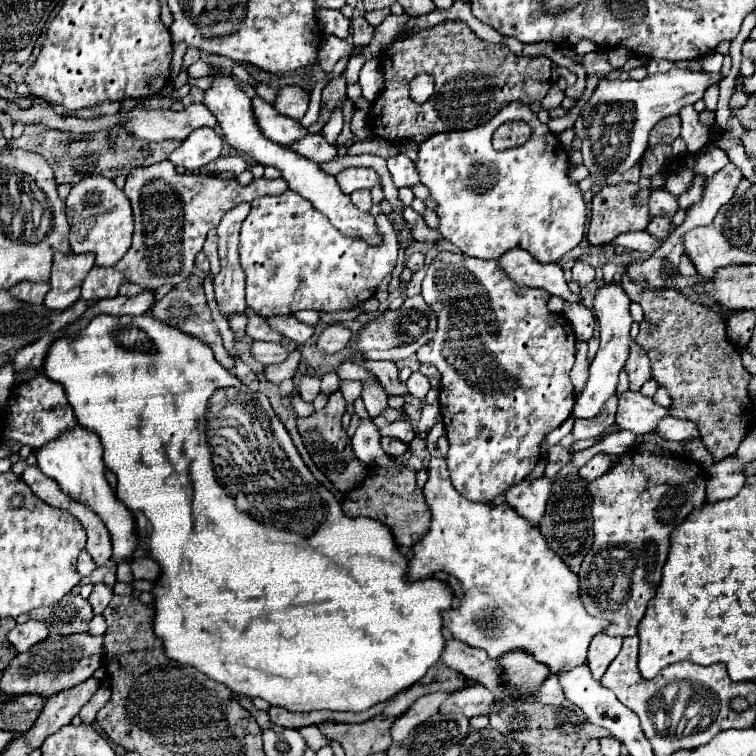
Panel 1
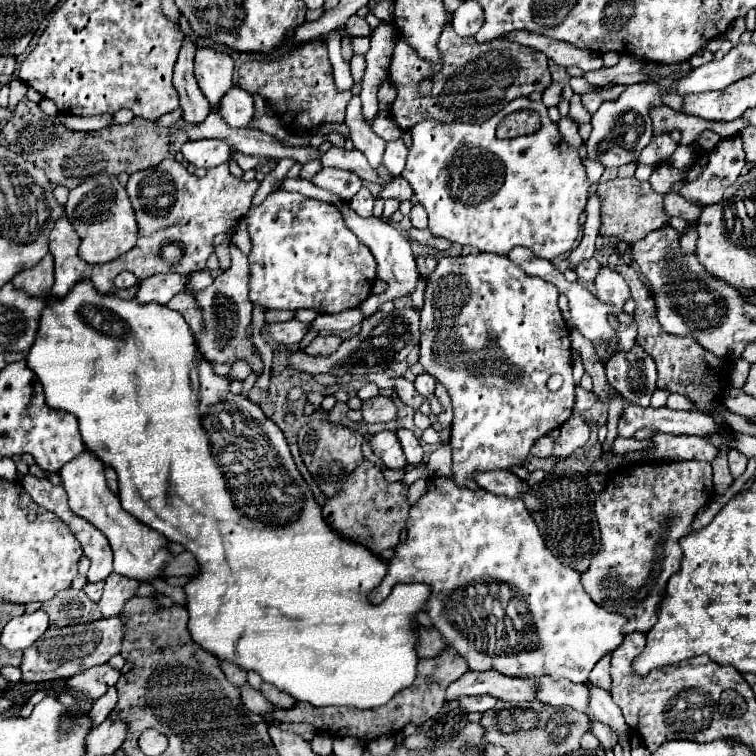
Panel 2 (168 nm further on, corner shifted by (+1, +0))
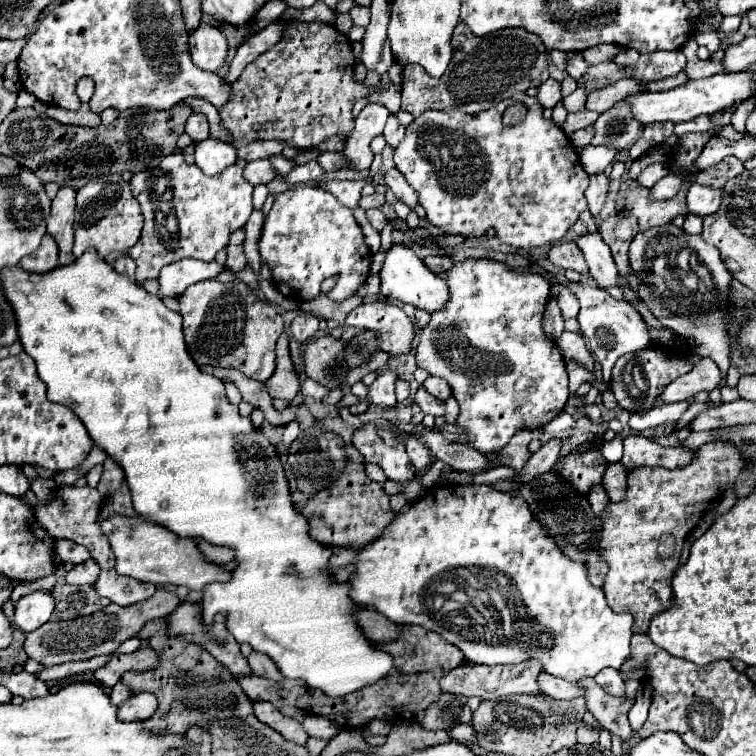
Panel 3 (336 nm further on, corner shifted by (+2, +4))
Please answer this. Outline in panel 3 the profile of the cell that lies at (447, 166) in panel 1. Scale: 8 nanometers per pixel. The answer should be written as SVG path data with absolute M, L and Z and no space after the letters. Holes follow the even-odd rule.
M517 92L517 96L479 114L423 112L407 126L405 138L395 150L395 166L417 192L427 220L449 236L481 238L489 228L495 228L497 238L505 244L523 250L539 248L563 240L567 230L587 208L583 192L589 186L589 174L579 164L575 146L553 120L543 118L543 106L537 98L525 92ZM515 102L527 104L527 118L517 126L503 128L501 116Z

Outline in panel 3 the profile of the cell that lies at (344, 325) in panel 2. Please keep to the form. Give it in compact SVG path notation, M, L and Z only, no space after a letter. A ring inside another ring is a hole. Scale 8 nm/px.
M389 302L357 306L347 314L345 326L375 330L379 336L379 348L391 356L405 354L411 348L413 324L399 306L391 306Z

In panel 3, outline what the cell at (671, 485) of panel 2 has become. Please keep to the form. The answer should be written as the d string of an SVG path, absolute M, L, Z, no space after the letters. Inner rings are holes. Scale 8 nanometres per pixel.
M709 442L703 444L695 454L691 464L667 470L667 468L633 468L627 476L627 492L621 502L609 502L609 506L601 514L603 522L603 536L599 544L599 556L603 562L607 562L609 572L605 576L603 592L607 596L609 606L615 612L629 610L633 614L633 632L645 634L649 628L649 622L653 616L661 614L671 606L671 578L679 566L683 542L687 534L693 530L693 526L699 522L701 514L705 512L707 504L711 500L717 500L727 488L731 488L737 480L737 476L743 472L745 464L737 448L733 448L731 442Z

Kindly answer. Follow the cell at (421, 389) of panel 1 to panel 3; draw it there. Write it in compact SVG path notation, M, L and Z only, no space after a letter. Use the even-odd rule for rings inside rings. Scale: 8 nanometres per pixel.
M429 376L429 378L423 382L423 388L429 390L433 396L437 396L437 398L441 398L441 400L445 400L445 398L451 394L449 384L447 384L445 380L441 380L441 378L433 378L433 376Z

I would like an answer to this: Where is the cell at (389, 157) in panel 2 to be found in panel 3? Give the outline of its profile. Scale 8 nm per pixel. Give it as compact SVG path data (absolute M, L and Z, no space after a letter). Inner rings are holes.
M389 116L387 124L385 124L385 130L383 130L383 136L385 136L385 140L387 140L387 144L389 144L391 148L397 148L399 142L403 140L403 136L405 136L405 126L401 126L401 124L395 120L395 116Z

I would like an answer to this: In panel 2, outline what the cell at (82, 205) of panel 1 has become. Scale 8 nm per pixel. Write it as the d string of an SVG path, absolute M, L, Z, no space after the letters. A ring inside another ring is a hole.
M102 176L102 184L98 180L90 180L70 190L70 198L66 202L66 214L74 230L78 232L82 244L78 256L88 264L104 264L120 254L126 254L136 244L136 218L126 194L126 188L112 176Z

